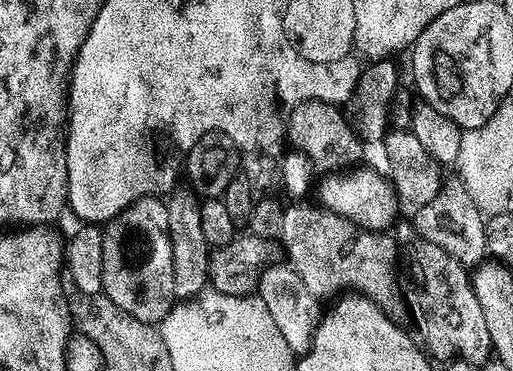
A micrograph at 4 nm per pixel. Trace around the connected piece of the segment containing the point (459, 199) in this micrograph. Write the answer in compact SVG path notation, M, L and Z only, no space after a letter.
M445 176L441 180L440 191L426 205L415 208L412 217L413 231L426 241L431 241L446 250L461 265L474 267L482 263L487 256L485 241L485 216L474 203L459 176Z

